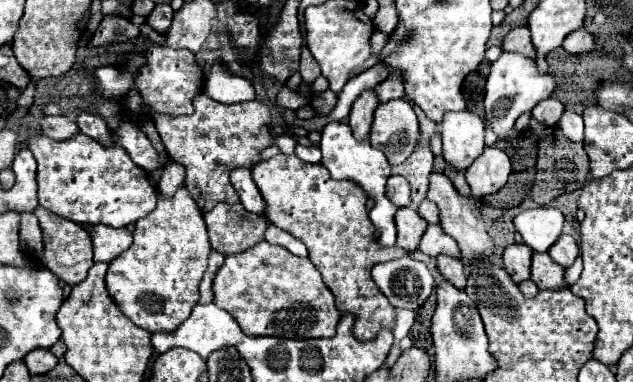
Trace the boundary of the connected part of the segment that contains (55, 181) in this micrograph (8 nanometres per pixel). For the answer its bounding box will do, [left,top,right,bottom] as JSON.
[28,133,160,229]

